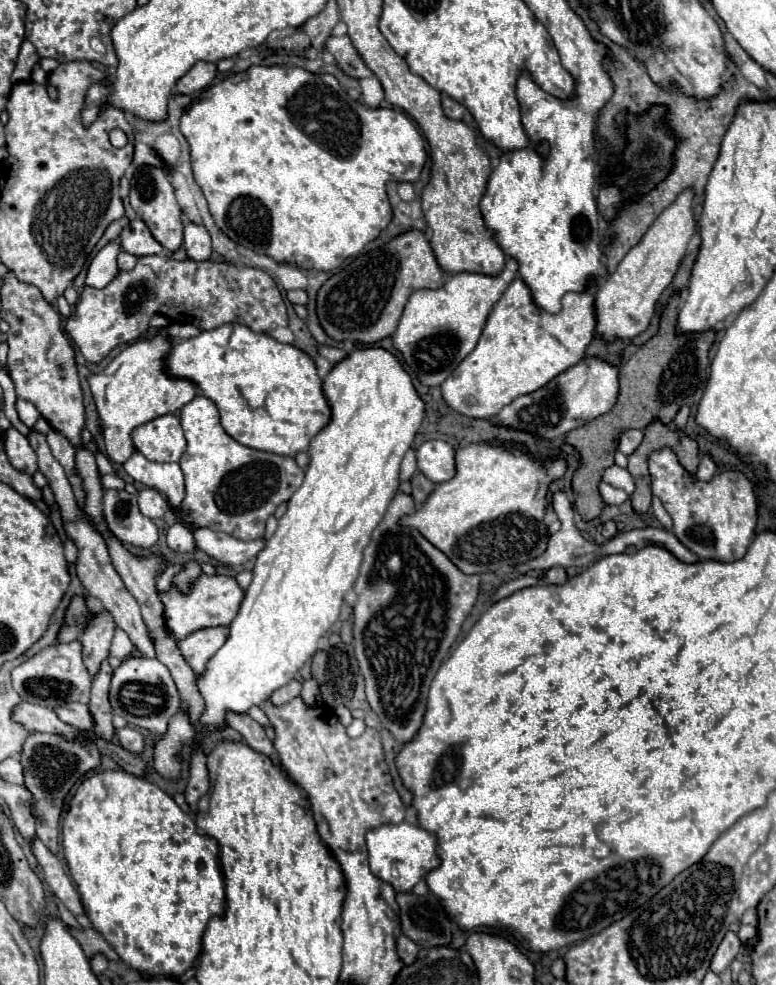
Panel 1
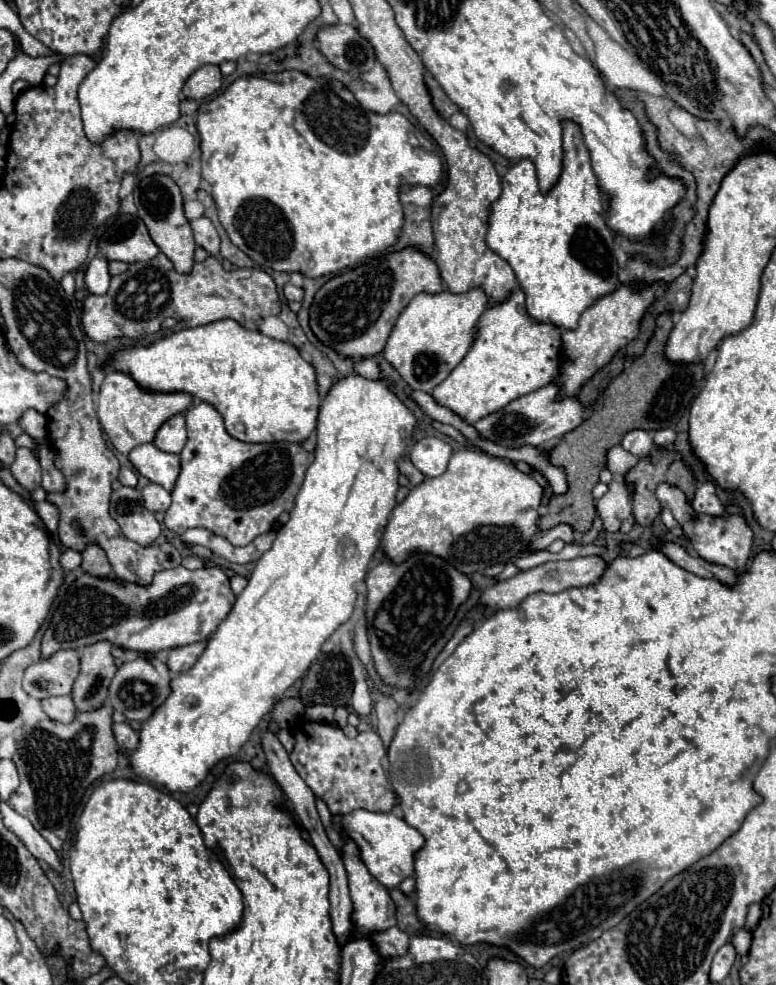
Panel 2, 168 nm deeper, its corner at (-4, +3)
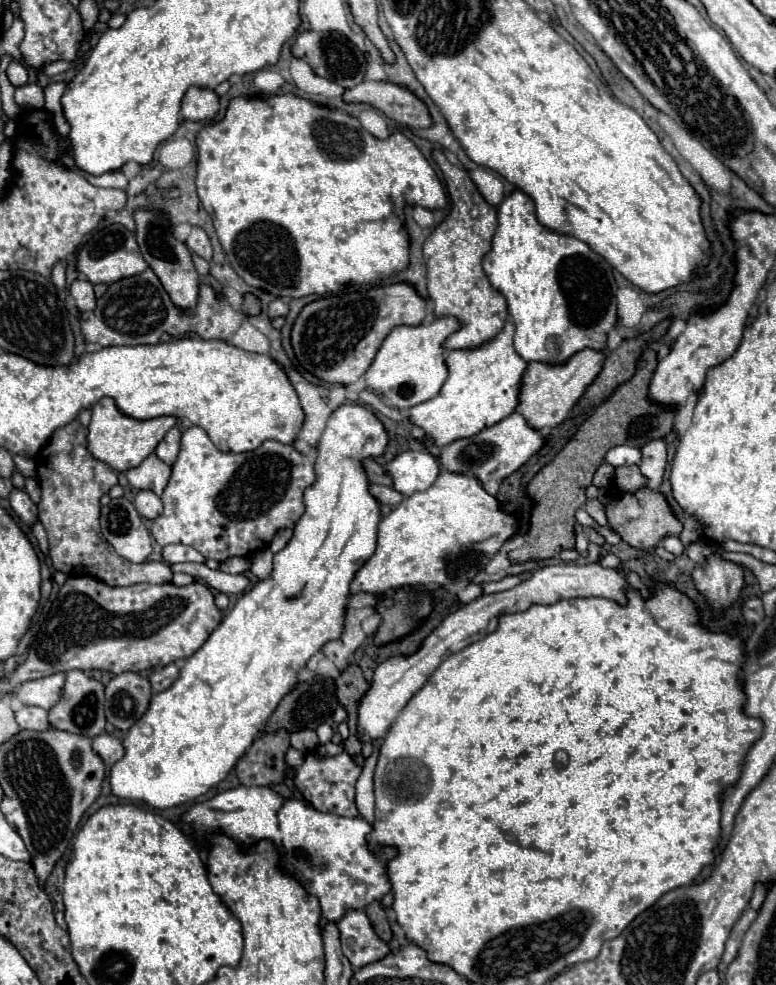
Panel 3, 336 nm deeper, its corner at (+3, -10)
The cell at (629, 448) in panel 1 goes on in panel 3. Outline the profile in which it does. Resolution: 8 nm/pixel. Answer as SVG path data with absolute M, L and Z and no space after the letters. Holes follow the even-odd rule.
M614 446L606 452L604 462L614 468L624 464L640 464L640 450L634 446Z

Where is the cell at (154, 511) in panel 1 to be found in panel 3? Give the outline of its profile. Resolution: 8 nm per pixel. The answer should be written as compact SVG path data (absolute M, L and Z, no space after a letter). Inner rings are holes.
M140 490L136 494L134 506L136 506L138 514L148 520L154 520L158 514L162 514L162 500L160 500L160 496L156 496L150 490Z

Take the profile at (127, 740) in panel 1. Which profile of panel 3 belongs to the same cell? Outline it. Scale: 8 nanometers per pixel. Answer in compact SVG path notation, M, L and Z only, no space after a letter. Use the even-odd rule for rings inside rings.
M100 734L92 740L94 752L104 760L104 764L110 768L114 762L118 762L124 756L124 746L118 738L110 734Z

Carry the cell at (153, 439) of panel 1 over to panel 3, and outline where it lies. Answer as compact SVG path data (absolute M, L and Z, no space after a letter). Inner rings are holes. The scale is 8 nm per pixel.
M172 428L166 436L164 436L164 440L158 444L158 448L156 448L156 456L160 458L160 460L164 460L166 464L174 464L174 460L176 460L176 456L178 456L178 448L180 448L180 430L178 428Z

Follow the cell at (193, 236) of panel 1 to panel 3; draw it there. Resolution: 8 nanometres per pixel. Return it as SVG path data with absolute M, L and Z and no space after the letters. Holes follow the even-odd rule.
M194 226L188 240L186 240L186 246L196 252L198 256L202 256L204 260L210 260L212 258L212 246L210 246L210 238L208 234L200 228L200 226Z

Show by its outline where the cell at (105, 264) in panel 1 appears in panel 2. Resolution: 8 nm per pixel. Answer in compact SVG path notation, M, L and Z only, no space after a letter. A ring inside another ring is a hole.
M99 255L99 257L95 257L89 263L89 267L85 271L85 285L87 285L89 293L103 295L109 289L109 281L111 281L109 261L107 259L101 259L101 255Z

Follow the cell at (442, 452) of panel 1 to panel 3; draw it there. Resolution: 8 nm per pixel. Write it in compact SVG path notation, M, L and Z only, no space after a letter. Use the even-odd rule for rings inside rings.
M408 450L386 462L384 472L392 478L396 492L410 496L434 484L440 474L440 464L428 450Z

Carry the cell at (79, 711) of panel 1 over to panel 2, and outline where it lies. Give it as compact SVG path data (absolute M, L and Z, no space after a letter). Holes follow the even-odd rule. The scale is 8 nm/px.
M49 697L41 701L43 711L61 723L71 723L77 717L77 707L73 707L73 699L71 697Z

